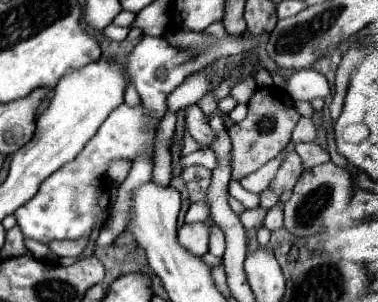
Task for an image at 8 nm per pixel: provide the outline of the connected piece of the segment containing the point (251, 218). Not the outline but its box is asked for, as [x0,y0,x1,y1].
[240,208,266,228]

